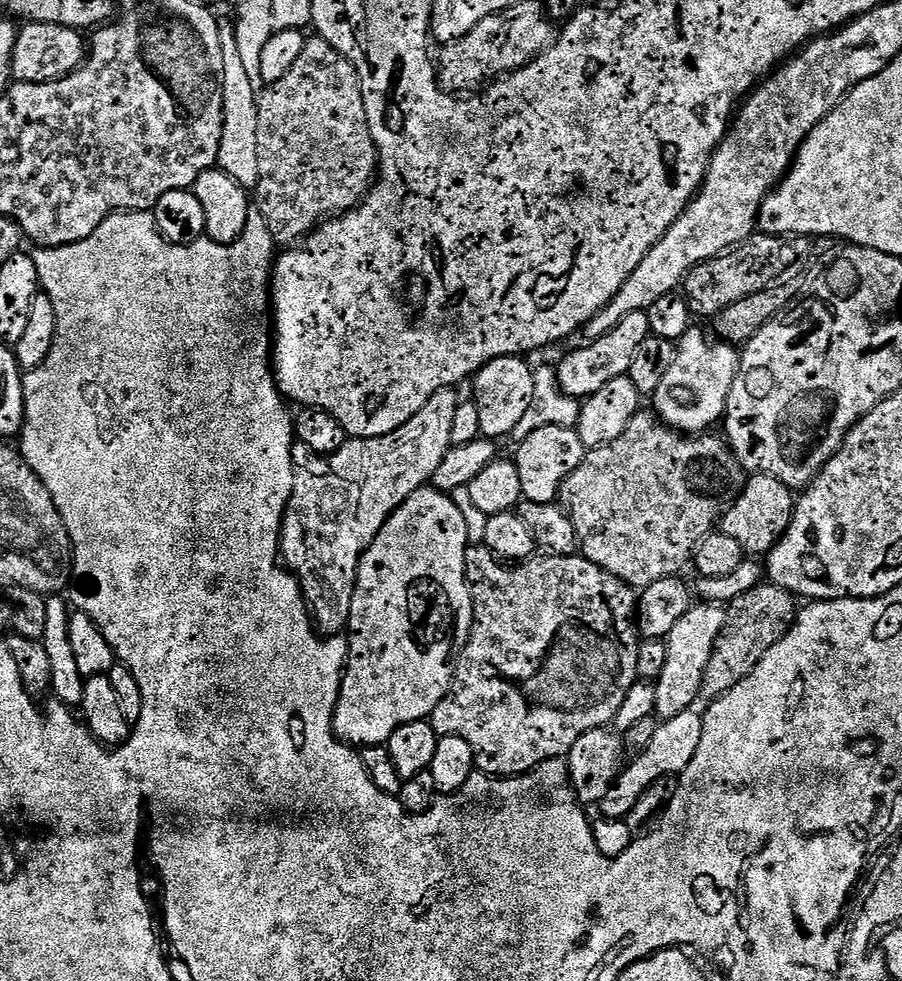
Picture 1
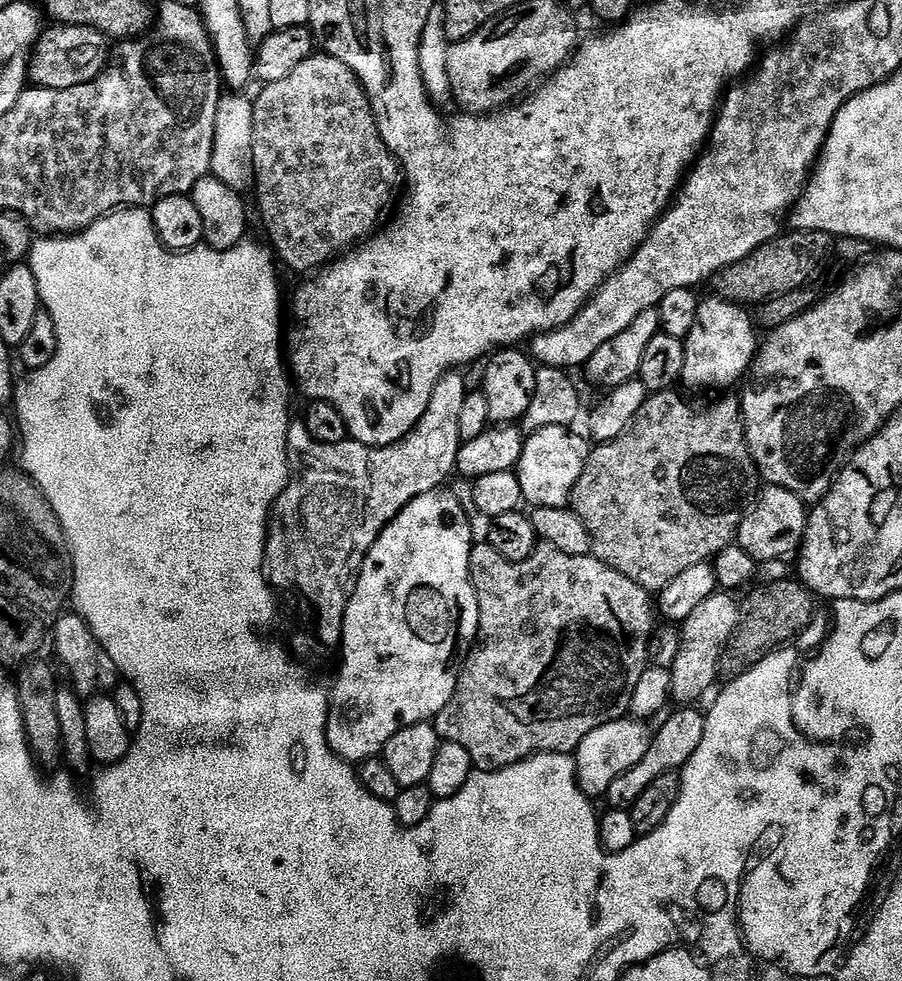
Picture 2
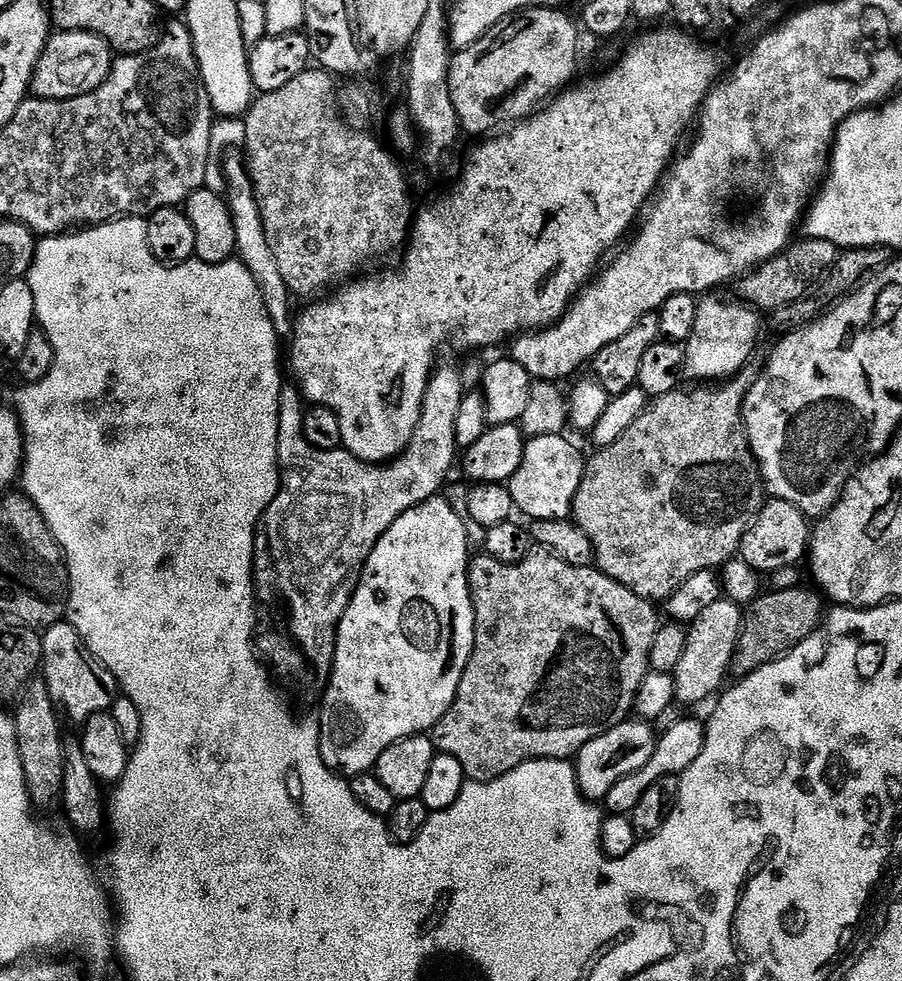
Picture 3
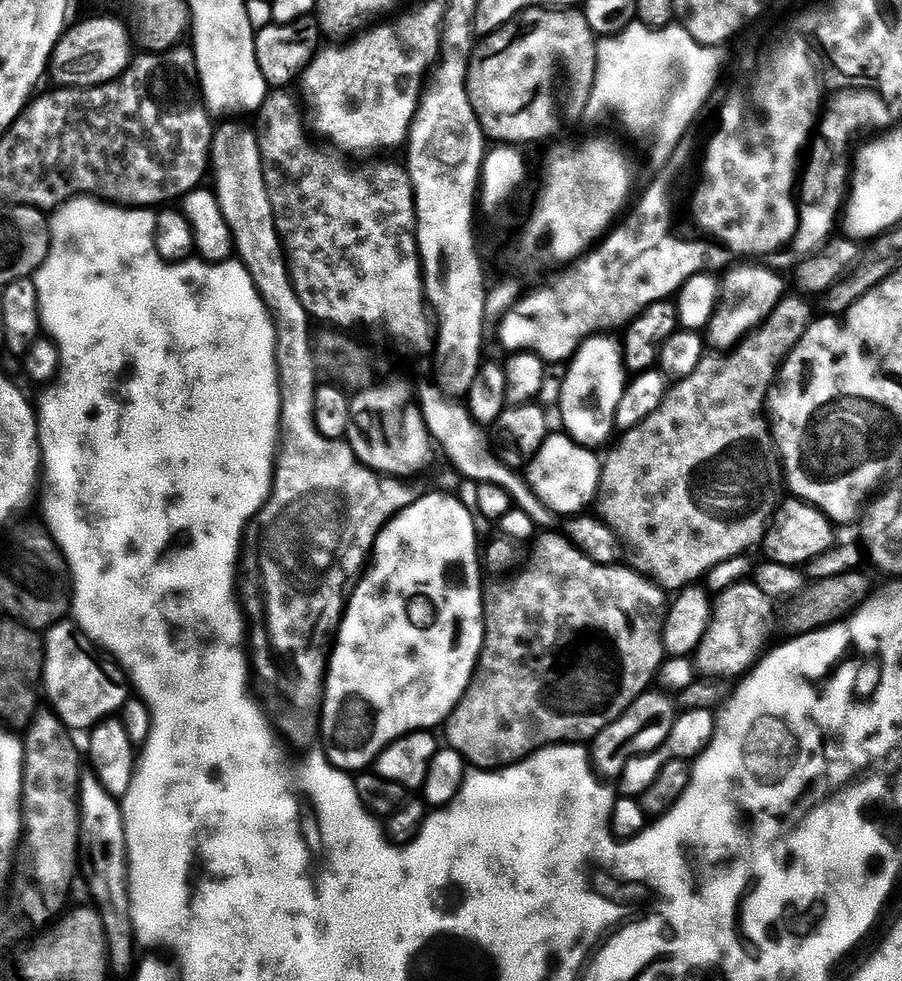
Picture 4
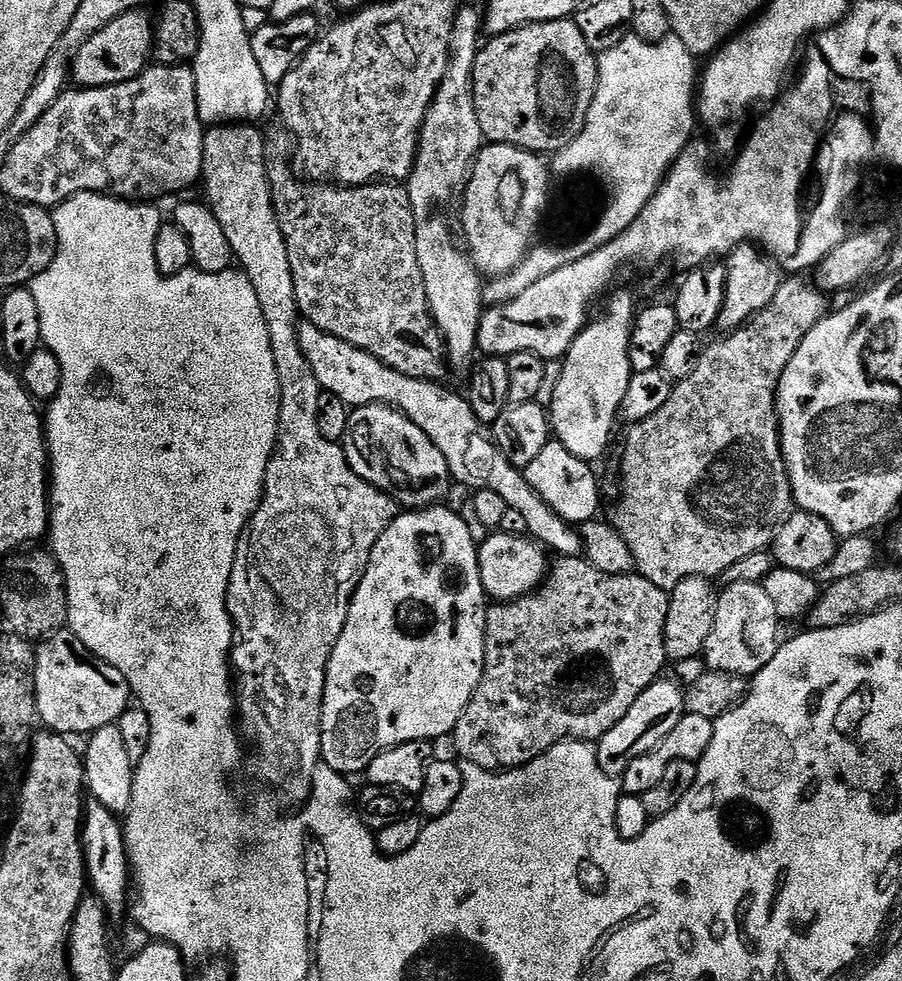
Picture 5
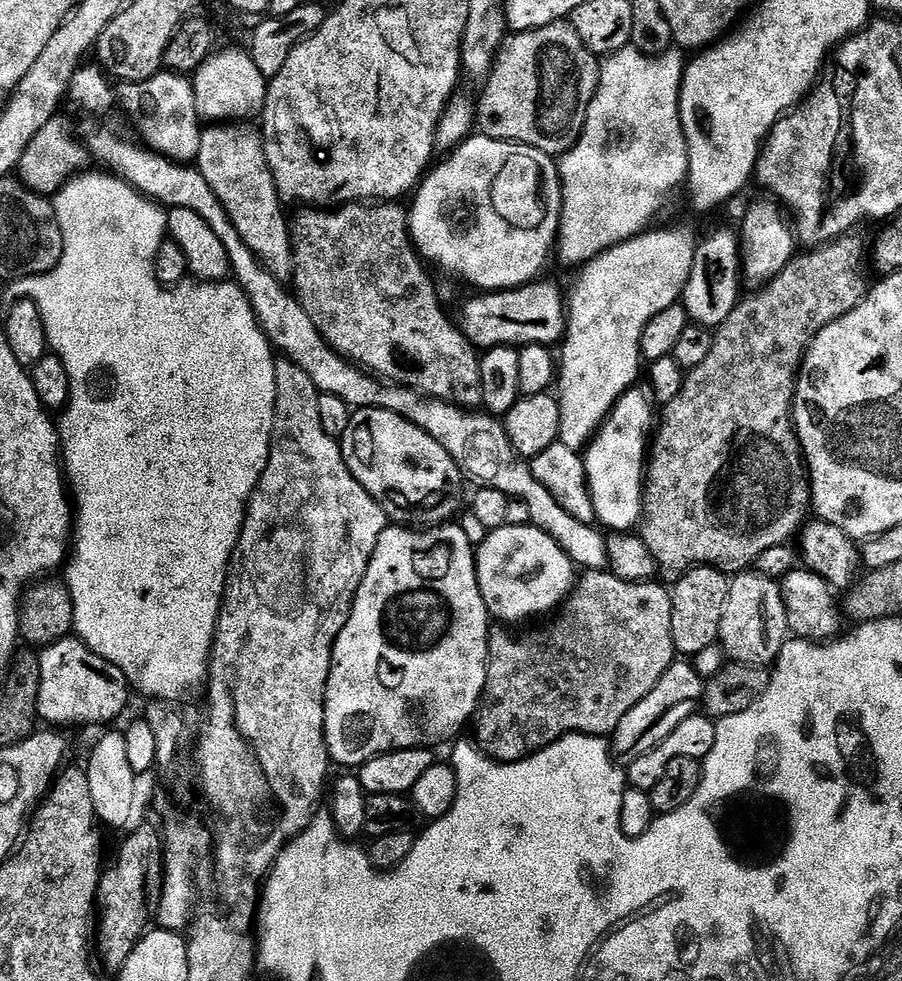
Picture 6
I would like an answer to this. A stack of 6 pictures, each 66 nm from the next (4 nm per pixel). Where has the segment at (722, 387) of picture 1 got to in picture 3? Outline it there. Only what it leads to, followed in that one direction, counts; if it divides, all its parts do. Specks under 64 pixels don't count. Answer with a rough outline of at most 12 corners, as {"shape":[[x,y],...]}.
{"shape":[[708,294],[684,344],[689,381],[735,377],[761,313]]}

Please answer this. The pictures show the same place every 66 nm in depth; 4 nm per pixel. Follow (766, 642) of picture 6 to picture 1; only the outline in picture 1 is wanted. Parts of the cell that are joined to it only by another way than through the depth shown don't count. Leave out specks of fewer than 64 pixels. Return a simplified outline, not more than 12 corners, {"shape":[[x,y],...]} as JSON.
{"shape":[[700,602],[666,639],[655,715],[669,720],[700,696],[725,609]]}

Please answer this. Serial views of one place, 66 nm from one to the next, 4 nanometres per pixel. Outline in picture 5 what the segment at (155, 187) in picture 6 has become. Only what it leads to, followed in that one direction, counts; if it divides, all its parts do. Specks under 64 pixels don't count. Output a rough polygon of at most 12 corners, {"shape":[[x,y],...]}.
{"shape":[[300,324],[316,383],[349,409],[386,404],[453,481],[494,490],[527,535],[581,555],[579,531],[512,465],[461,393],[385,368]]}

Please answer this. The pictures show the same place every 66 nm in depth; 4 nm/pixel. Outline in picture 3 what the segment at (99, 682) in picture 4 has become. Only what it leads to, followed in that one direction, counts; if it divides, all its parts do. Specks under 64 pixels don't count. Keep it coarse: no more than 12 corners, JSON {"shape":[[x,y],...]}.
{"shape":[[75,623],[43,633],[42,676],[77,722],[111,709],[116,676]]}

